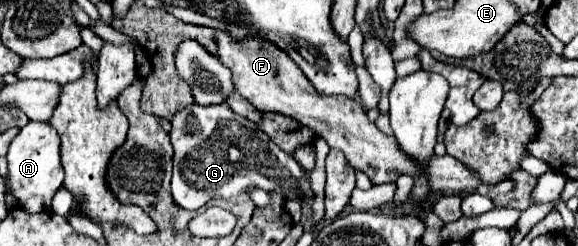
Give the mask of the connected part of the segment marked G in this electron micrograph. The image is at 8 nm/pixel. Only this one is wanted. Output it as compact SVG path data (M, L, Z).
M190 105L172 115L172 129L168 133L170 143L174 147L174 175L172 175L172 197L174 201L190 211L204 207L214 195L222 195L224 199L250 193L254 189L264 189L272 195L282 195L286 201L298 201L302 209L310 209L314 203L314 191L310 187L310 175L300 167L300 163L288 155L286 151L274 147L270 137L246 117L236 115L230 107L222 105Z

